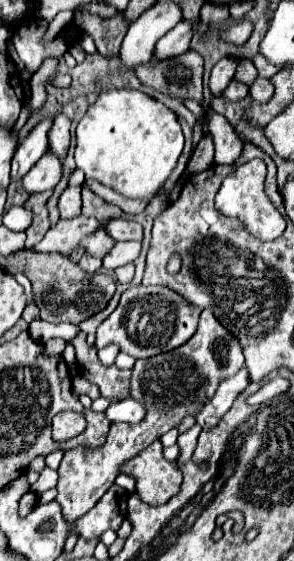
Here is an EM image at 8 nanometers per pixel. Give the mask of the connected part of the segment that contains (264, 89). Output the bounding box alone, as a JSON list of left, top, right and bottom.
[249,78,273,102]

